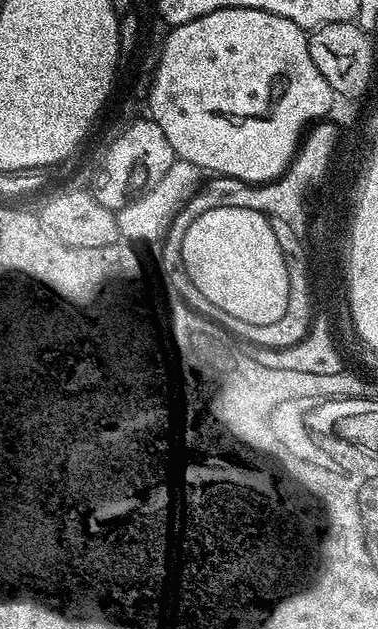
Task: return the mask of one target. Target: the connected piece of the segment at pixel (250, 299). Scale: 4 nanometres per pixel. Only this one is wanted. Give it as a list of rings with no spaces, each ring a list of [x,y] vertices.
[[[219,208],[206,210],[205,214],[201,214],[194,222],[187,227],[184,227],[181,232],[181,236],[187,239],[185,245],[185,254],[188,255],[188,270],[193,270],[195,279],[191,281],[193,286],[197,286],[197,290],[201,294],[206,294],[207,297],[213,302],[214,306],[221,306],[222,309],[226,309],[234,317],[241,318],[242,321],[251,322],[254,325],[264,326],[266,323],[277,322],[281,318],[289,306],[289,292],[290,282],[289,274],[286,270],[286,262],[283,257],[281,246],[277,244],[277,237],[273,232],[273,226],[270,219],[264,213],[258,212],[253,209],[241,209],[241,208]]]

